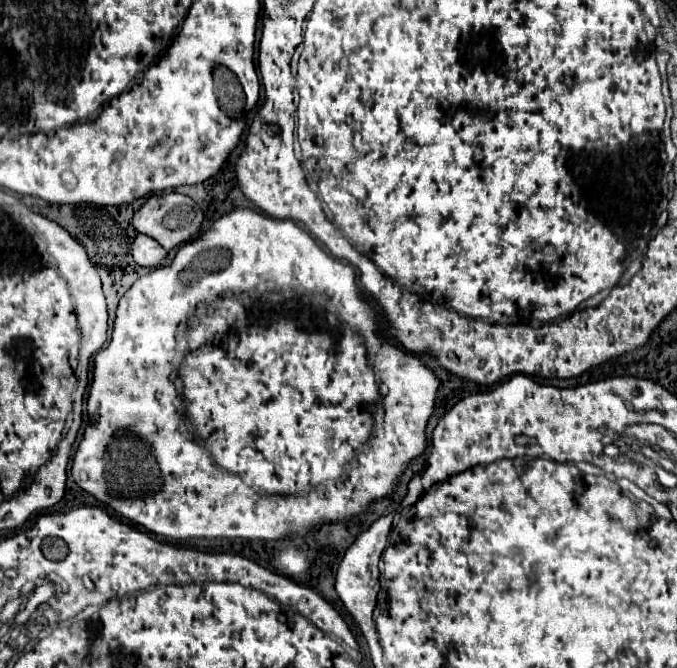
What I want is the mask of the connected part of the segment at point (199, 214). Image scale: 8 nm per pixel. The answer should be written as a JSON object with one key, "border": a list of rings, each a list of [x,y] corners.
{"border":[[[164,190],[151,195],[145,205],[135,213],[133,217],[133,227],[137,229],[137,233],[145,233],[149,237],[153,237],[155,241],[159,241],[167,251],[181,247],[183,243],[195,239],[201,233],[201,223],[205,219],[203,209],[187,195],[179,195],[173,190]]]}

